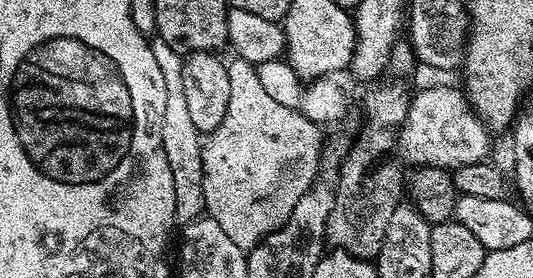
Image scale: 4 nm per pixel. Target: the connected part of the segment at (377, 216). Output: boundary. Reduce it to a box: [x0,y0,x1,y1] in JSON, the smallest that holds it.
[326,79,411,260]

